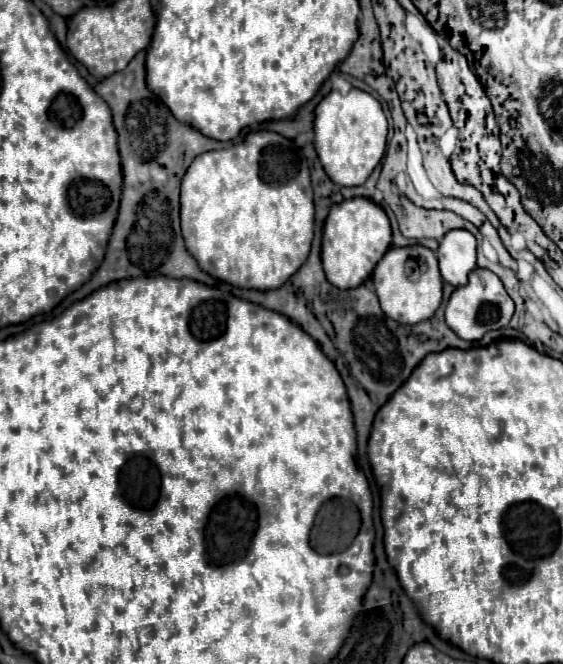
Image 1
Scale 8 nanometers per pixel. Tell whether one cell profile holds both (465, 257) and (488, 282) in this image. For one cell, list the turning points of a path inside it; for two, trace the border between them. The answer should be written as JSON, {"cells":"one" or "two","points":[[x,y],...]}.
{"cells":"two","points":[[456,287],[465,286],[465,284],[468,284],[469,274],[476,267],[478,267]]}

